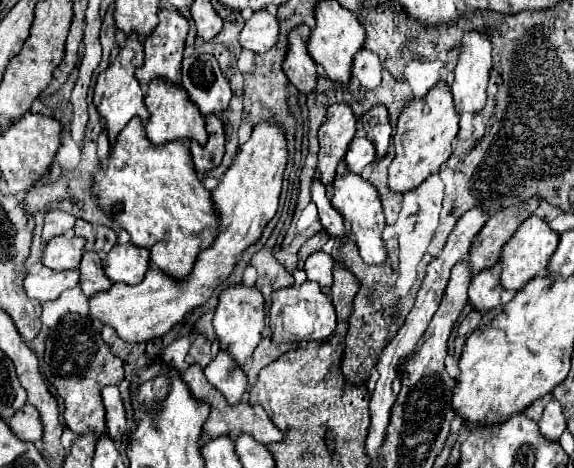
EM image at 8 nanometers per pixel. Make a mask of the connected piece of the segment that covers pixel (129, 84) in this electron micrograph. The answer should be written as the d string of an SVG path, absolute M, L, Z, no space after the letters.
M128 36L126 46L120 50L120 54L110 64L110 68L104 70L98 76L98 82L96 82L96 88L94 88L94 106L98 108L98 114L104 120L104 128L108 132L110 144L116 142L116 136L122 132L122 128L134 116L140 116L144 122L150 118L148 110L144 106L144 92L142 92L142 88L140 88L140 84L138 84L138 80L134 76L136 68L140 66L140 64L134 64L134 62L144 62L142 56L144 56L144 52L142 52L142 44L138 42L138 36Z

